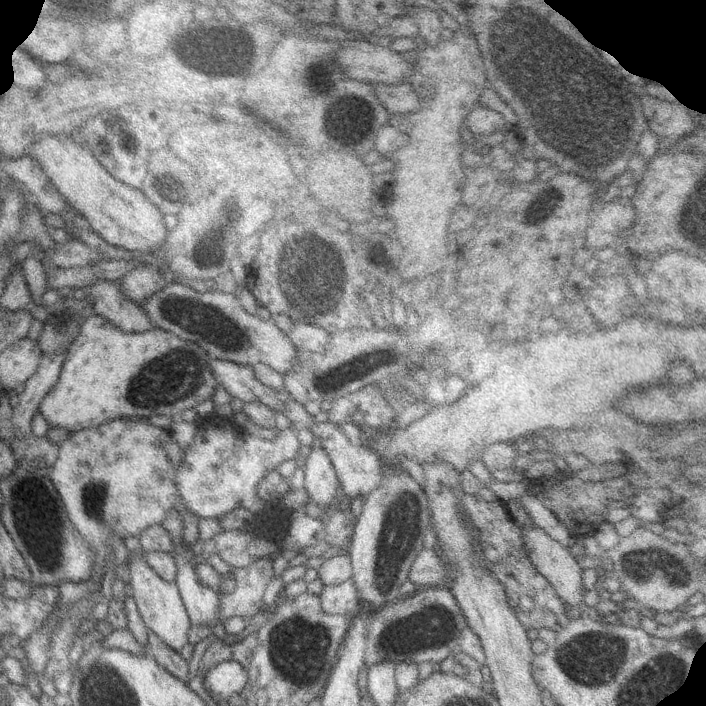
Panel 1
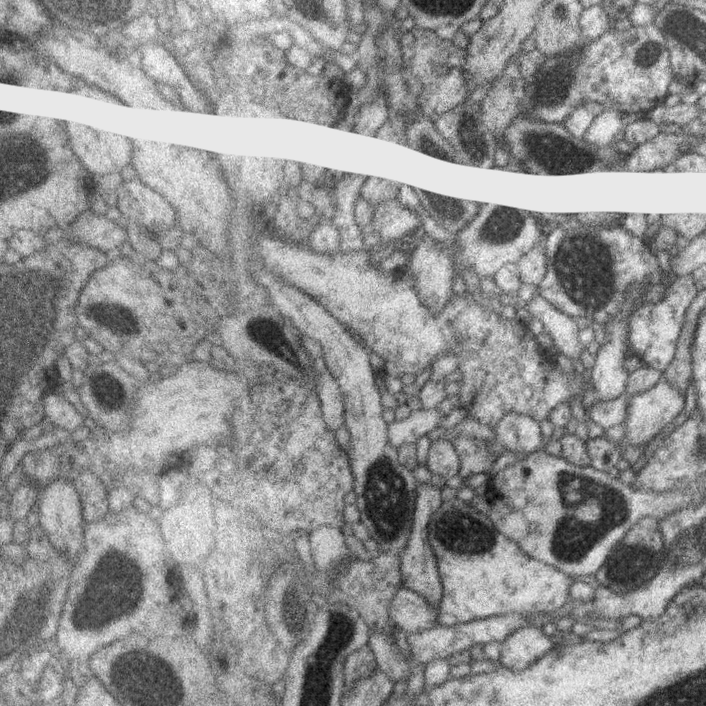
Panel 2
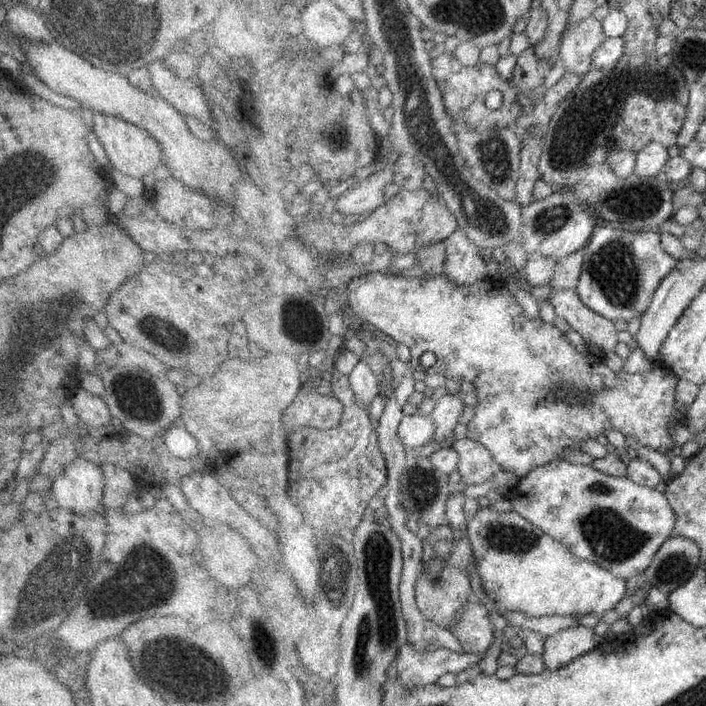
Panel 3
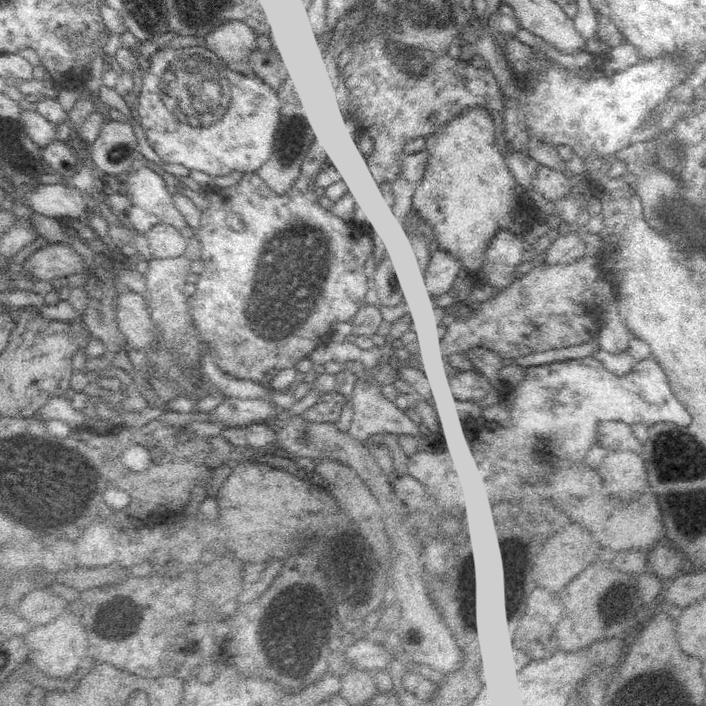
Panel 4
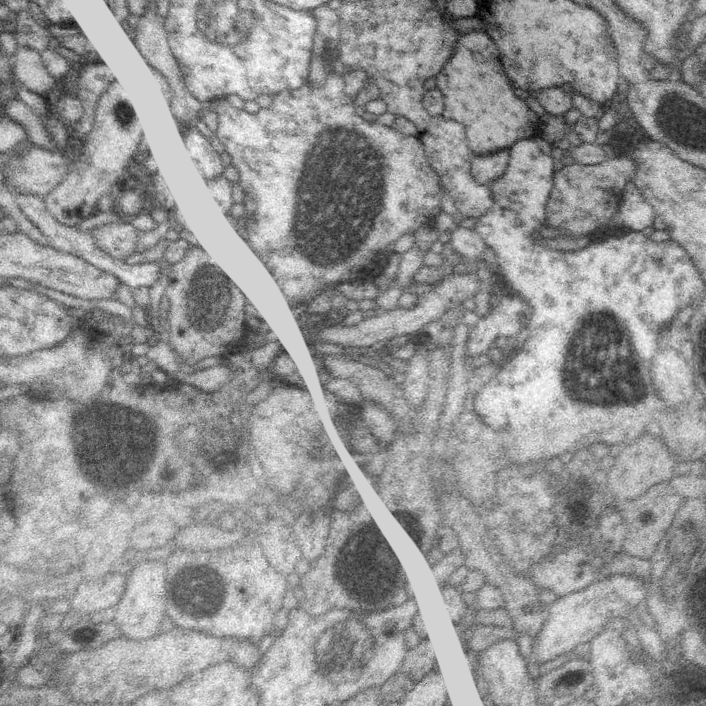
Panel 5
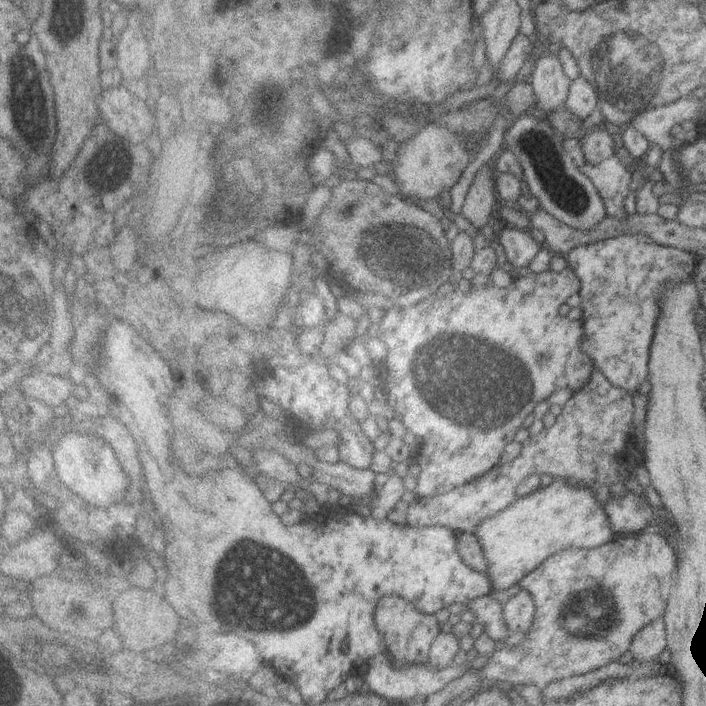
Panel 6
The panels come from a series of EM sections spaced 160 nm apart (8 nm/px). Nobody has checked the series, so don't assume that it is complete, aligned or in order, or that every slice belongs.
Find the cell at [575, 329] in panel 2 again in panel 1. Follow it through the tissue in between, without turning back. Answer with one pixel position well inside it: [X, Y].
[246, 597]

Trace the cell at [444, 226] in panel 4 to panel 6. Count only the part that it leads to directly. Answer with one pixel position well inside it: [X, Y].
[535, 527]

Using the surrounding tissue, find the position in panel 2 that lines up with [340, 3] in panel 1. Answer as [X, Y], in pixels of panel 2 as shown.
[43, 623]

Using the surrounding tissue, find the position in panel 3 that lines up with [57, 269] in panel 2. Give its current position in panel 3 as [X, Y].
[83, 274]

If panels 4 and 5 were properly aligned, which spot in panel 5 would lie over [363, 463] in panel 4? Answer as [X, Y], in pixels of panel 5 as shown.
[426, 397]

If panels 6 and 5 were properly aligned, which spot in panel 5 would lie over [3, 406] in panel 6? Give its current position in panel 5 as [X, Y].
[469, 627]

